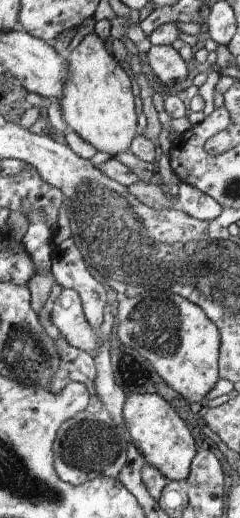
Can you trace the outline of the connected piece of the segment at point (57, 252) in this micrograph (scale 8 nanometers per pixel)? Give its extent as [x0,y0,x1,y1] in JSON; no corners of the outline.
[52,237,107,331]

